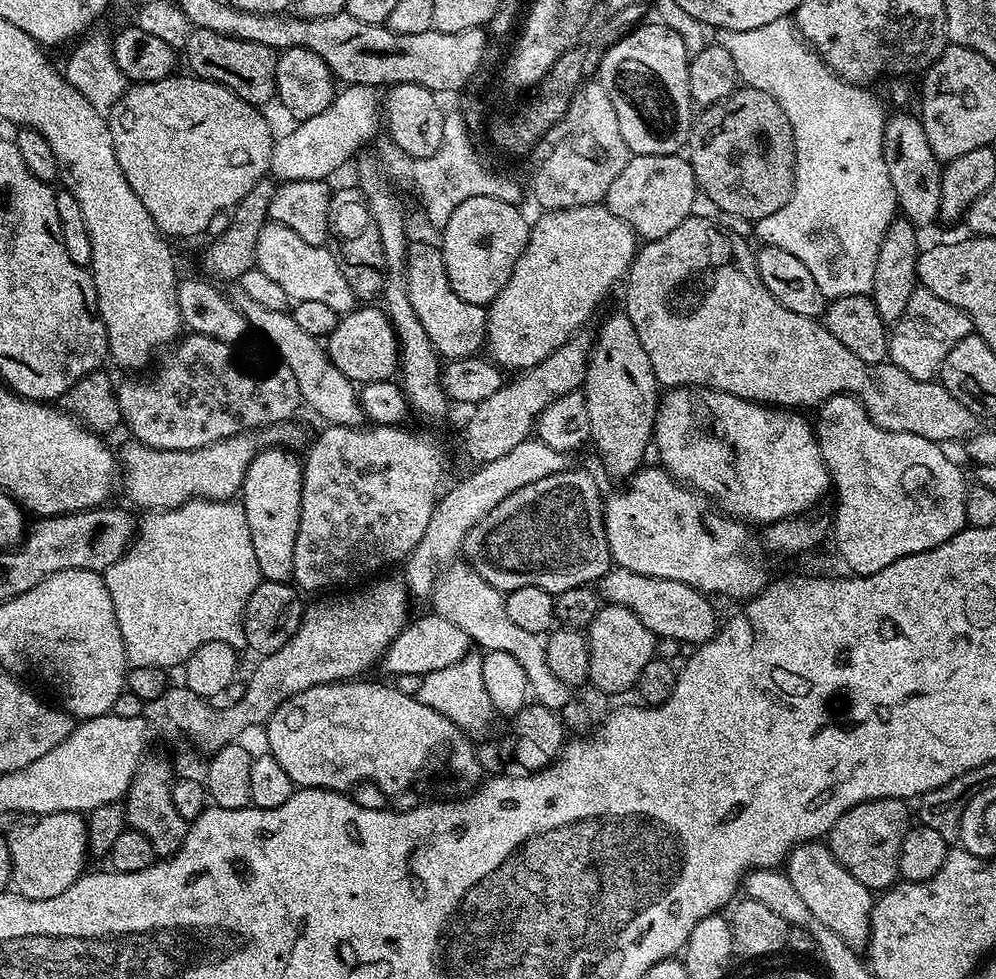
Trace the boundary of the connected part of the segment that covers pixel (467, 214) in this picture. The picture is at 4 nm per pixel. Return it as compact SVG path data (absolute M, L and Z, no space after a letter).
M474 197L462 202L450 215L450 220L442 229L444 237L438 240L438 247L446 266L446 278L450 278L450 286L454 294L462 298L462 302L487 306L499 294L502 286L510 282L510 274L514 274L514 262L518 262L518 258L522 258L522 250L526 250L530 227L530 220L518 209L516 204L499 201L498 198Z

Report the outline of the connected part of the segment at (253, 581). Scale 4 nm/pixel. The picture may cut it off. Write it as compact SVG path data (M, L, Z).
M197 498L177 508L148 510L141 516L144 517L139 517L135 537L124 556L102 573L106 590L110 590L110 602L114 602L129 665L172 670L175 664L183 665L203 643L213 641L243 649L247 642L243 632L247 600L262 581L243 503Z

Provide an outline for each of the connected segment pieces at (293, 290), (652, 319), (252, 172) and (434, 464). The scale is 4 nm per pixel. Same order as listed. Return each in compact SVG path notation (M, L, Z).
M269 222L258 234L255 267L274 278L274 282L286 290L289 301L326 302L326 306L337 314L350 312L357 307L354 290L350 290L350 282L346 282L342 270L338 270L335 255L327 247L310 246L310 242L298 238L294 230L281 224Z
M691 215L682 222L682 226L670 230L670 234L666 234L662 238L647 241L637 251L632 264L628 267L626 283L623 285L625 288L622 308L628 313L630 322L634 322L634 330L638 330L638 338L642 342L642 347L646 349L646 354L650 354L650 366L654 366L657 384L668 390L702 388L714 392L729 392L743 400L763 402L768 406L783 406L788 410L804 410L800 408L806 407L807 404L819 406L831 396L849 394L865 407L866 414L882 430L909 432L921 438L930 439L941 446L947 445L947 440L963 442L977 431L978 417L970 414L970 410L966 410L966 406L962 406L962 402L958 402L958 398L954 398L954 394L950 394L950 390L946 390L943 384L936 380L910 378L910 374L906 374L906 370L902 370L897 364L891 362L882 364L862 362L862 358L858 358L858 354L850 354L850 350L846 350L846 346L842 346L842 342L838 342L838 338L834 338L834 334L830 334L830 330L824 327L819 319L811 316L799 316L794 314L794 310L786 310L786 306L782 306L782 302L778 302L778 298L774 298L774 294L770 294L770 290L766 290L766 286L762 286L762 278L758 278L756 252L748 249L748 245L750 244L747 239L725 231L714 221Z
M173 74L158 82L133 83L106 116L108 129L114 142L114 154L118 158L118 166L122 166L122 174L126 178L126 182L130 182L130 190L134 190L134 194L138 194L142 206L146 206L150 218L154 218L156 227L168 238L204 234L210 223L210 218L213 218L214 214L218 214L219 211L235 209L240 200L246 198L246 194L250 194L252 187L269 175L274 143L272 128L268 125L267 118L260 113L263 111L257 105L247 104L241 96L234 94L225 84L219 84L213 80L202 80L195 74L180 75Z
M328 424L325 429L309 446L308 457L305 455L302 460L302 510L298 538L294 542L292 580L297 589L305 588L308 592L316 592L319 588L344 590L348 588L347 584L387 564L399 565L407 561L418 542L422 542L426 526L430 526L430 518L441 491L440 475L444 472L440 444L428 432L411 432L408 426L395 424L354 428L344 424Z

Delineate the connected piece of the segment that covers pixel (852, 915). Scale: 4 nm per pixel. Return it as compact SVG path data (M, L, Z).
M824 842L798 844L786 857L786 871L790 882L794 882L794 890L798 890L802 902L822 922L822 926L830 926L834 934L838 934L855 950L864 950L868 946L868 936L872 925L873 889L862 886L854 874L850 874L834 858L834 854Z

